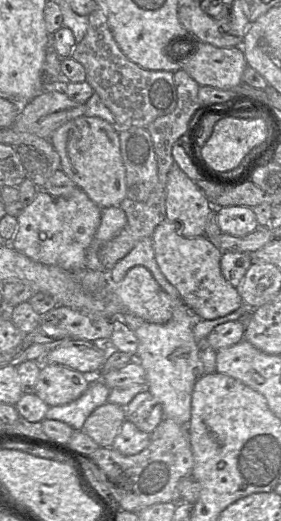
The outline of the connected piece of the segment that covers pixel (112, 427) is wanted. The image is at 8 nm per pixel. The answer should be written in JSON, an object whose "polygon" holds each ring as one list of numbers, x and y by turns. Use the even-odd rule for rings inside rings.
{"polygon":[[106,402,87,417,82,430,101,448,112,447,125,420,124,407]]}

